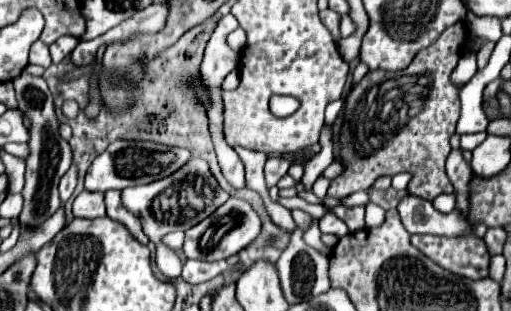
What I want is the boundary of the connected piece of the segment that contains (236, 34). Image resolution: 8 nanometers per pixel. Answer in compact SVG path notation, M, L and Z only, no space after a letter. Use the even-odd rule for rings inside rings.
M241 28L229 32L227 34L227 44L229 44L229 48L233 48L233 50L239 52L239 48L243 48L243 44L245 44L245 32Z

